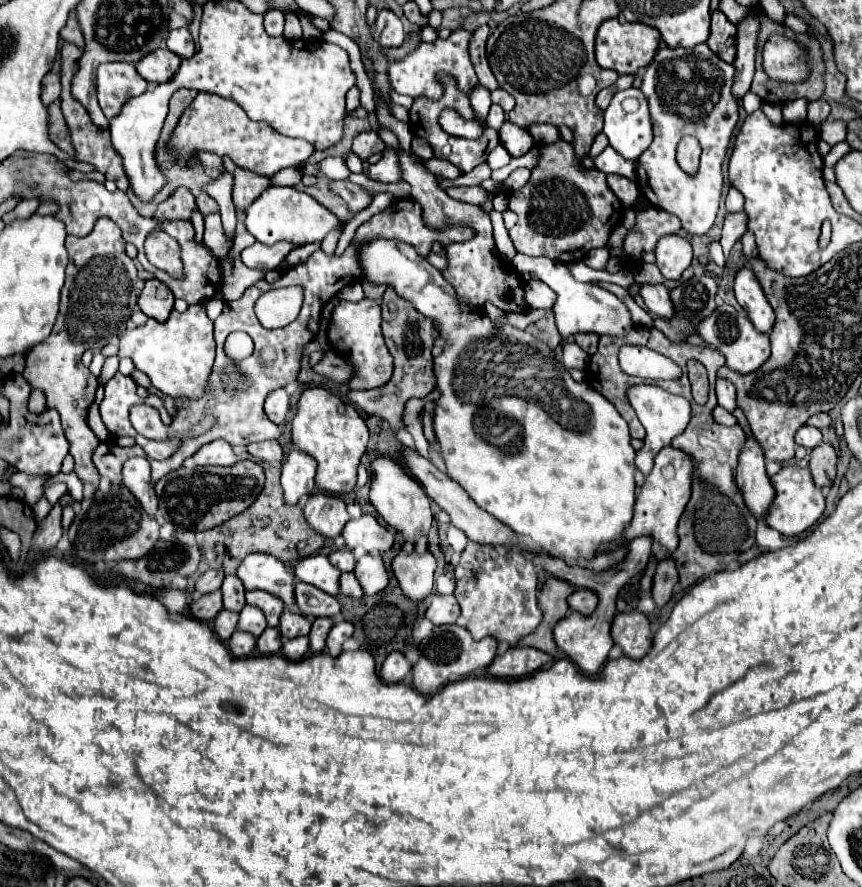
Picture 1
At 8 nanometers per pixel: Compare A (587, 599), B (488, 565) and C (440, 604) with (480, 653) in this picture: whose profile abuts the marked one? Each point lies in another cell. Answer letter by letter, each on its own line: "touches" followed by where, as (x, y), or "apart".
A: apart
B: touches (481, 638)
C: touches (446, 623)

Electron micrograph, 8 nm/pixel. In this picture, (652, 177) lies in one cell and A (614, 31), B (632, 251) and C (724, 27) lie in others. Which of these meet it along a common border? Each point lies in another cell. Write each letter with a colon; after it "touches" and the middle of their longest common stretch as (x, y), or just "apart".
A: touches (650, 61)
B: touches (668, 212)
C: touches (716, 54)

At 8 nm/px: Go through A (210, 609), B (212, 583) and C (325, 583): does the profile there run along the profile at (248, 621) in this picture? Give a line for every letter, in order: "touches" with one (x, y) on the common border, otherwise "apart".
A: apart
B: apart
C: apart

